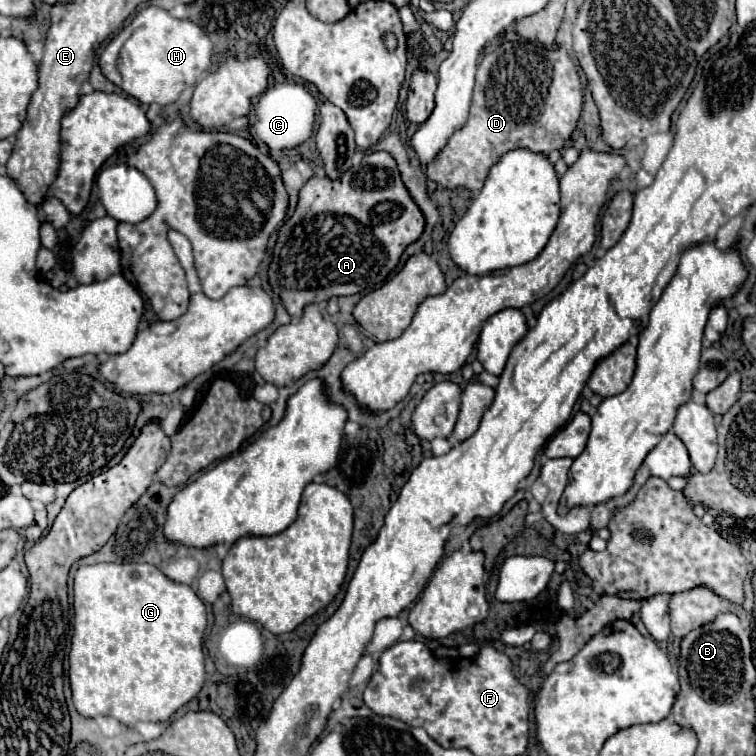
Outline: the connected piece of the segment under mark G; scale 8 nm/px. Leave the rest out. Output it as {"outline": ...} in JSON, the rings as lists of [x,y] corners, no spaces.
{"outline":[[[149,563],[83,565],[75,573],[73,613],[75,633],[69,653],[69,681],[79,715],[89,719],[105,715],[127,727],[141,721],[163,723],[201,691],[205,683],[201,641],[207,613],[189,585],[169,581]]]}

